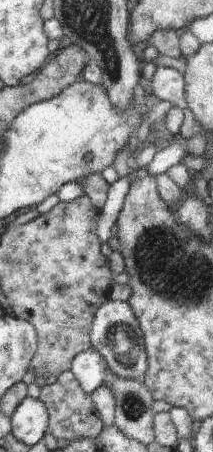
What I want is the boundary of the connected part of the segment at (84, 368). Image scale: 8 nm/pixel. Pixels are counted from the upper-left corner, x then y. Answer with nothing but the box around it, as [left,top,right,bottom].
[70,349,108,393]

